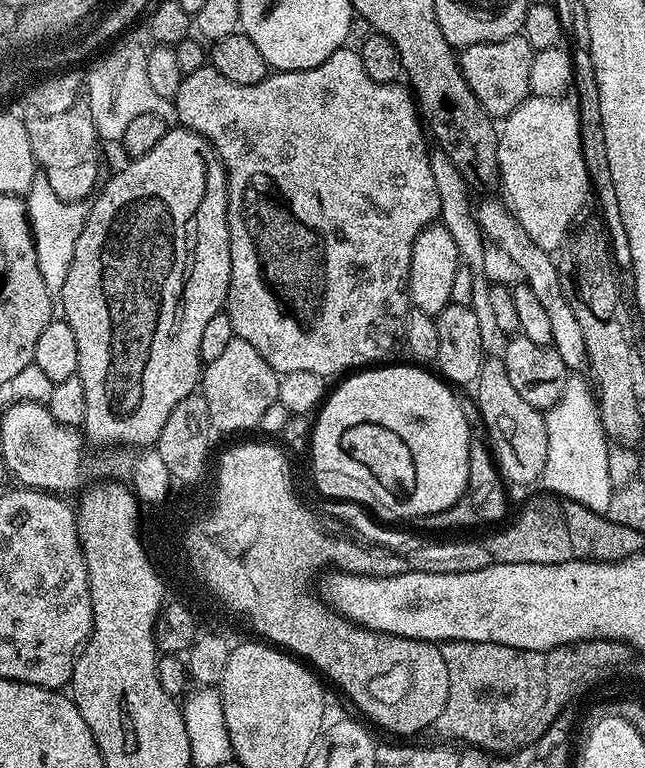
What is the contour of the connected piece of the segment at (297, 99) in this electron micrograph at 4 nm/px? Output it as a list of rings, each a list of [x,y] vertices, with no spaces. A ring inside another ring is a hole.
[[[351,46],[339,48],[330,54],[330,58],[326,58],[326,62],[313,68],[297,72],[273,71],[253,85],[230,82],[215,68],[205,66],[187,73],[178,86],[174,103],[179,123],[191,132],[205,136],[212,143],[228,176],[230,282],[226,311],[236,331],[235,339],[250,342],[250,346],[254,346],[254,350],[258,350],[258,354],[262,354],[262,358],[266,358],[266,362],[270,362],[278,374],[310,370],[310,374],[322,374],[326,378],[339,377],[349,370],[387,361],[384,359],[396,347],[401,347],[404,319],[410,311],[408,275],[414,242],[424,228],[440,220],[440,204],[438,187],[434,184],[434,171],[430,168],[430,144],[426,139],[425,125],[411,91],[407,87],[400,87],[399,83],[374,82],[374,78],[370,78],[362,66],[359,51]]]

